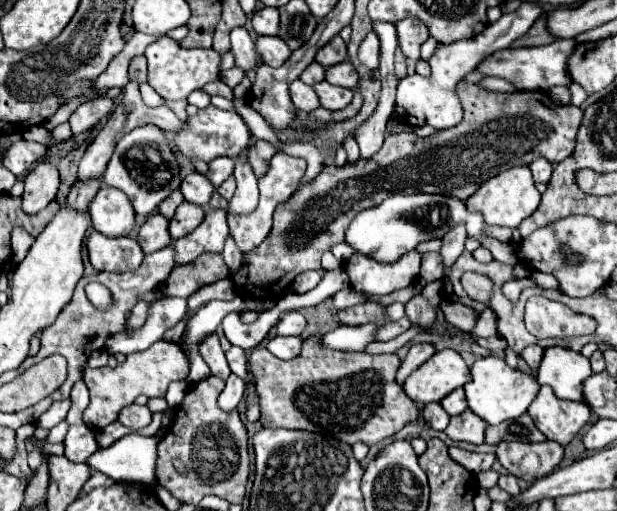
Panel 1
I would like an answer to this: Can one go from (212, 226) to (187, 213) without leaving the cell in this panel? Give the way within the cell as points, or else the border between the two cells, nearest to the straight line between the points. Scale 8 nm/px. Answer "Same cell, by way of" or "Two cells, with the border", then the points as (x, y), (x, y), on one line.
Two cells, with the border (173, 239), (177, 240), (182, 236), (186, 236), (194, 228), (197, 228), (204, 221), (206, 208)

